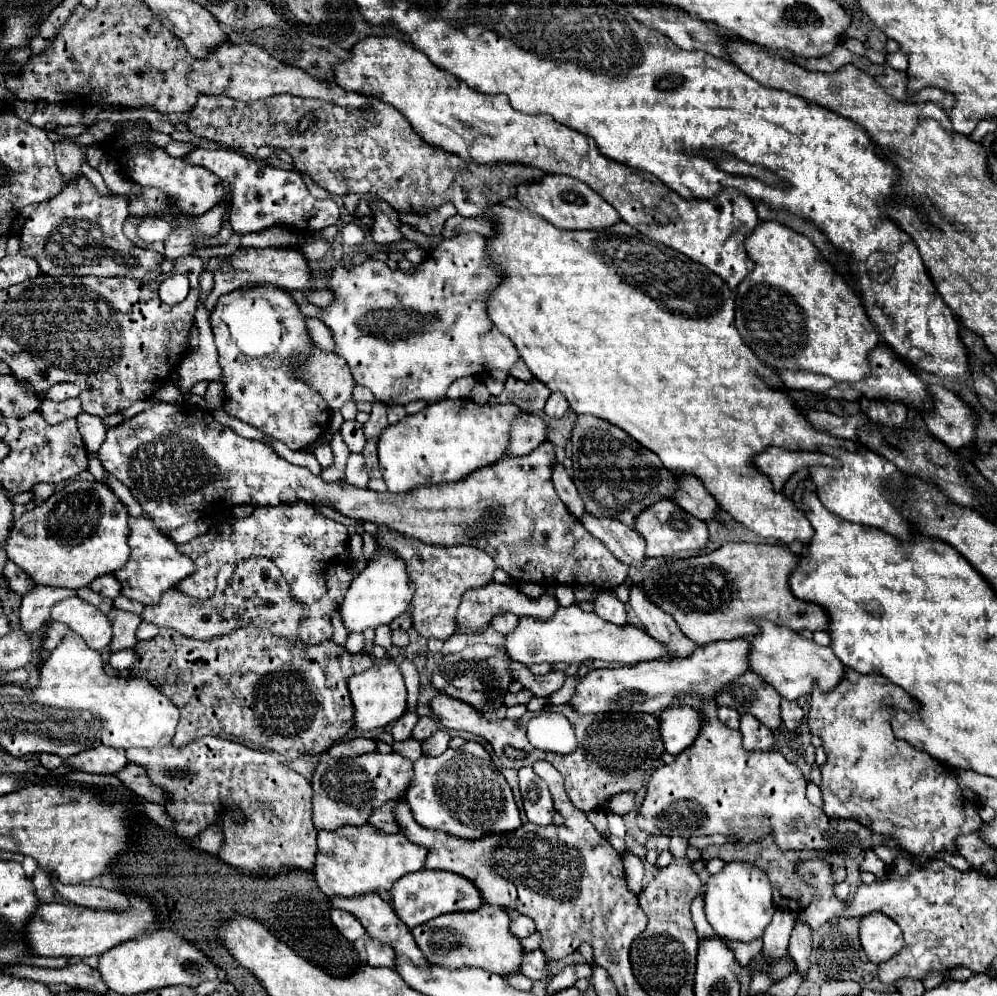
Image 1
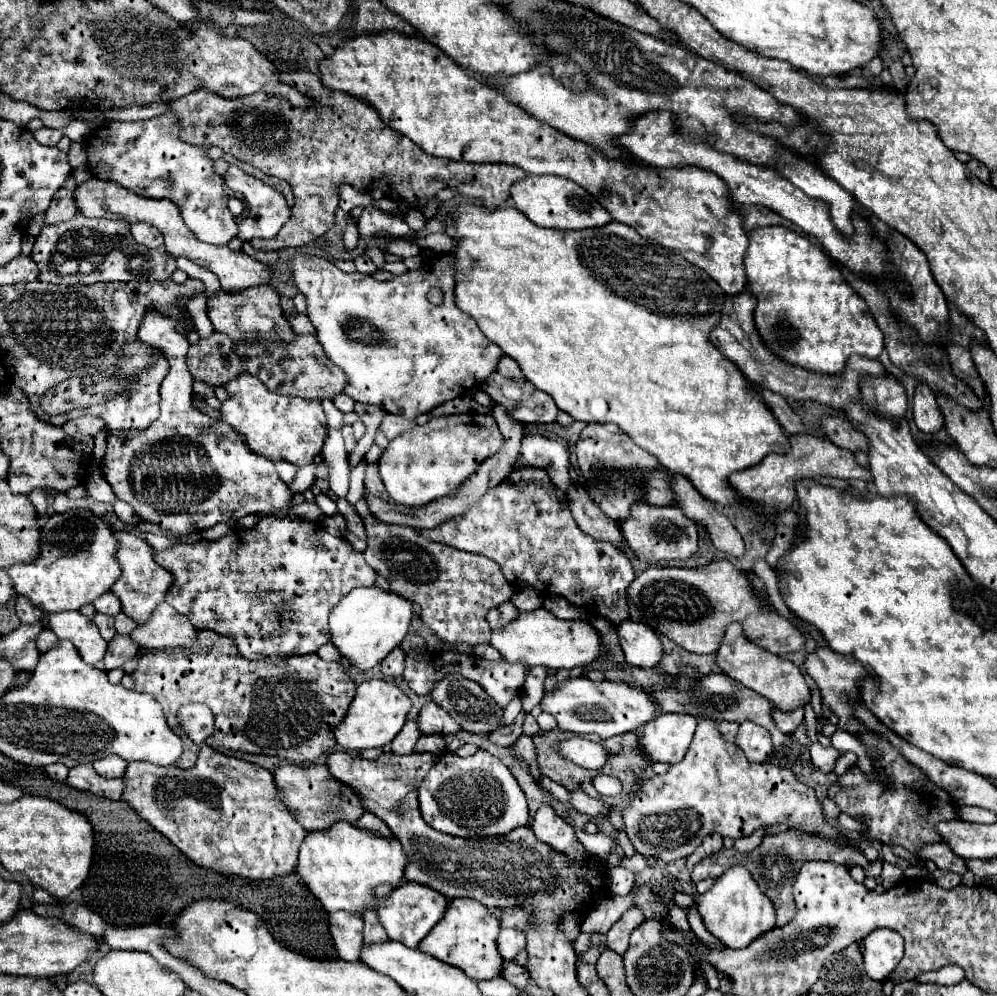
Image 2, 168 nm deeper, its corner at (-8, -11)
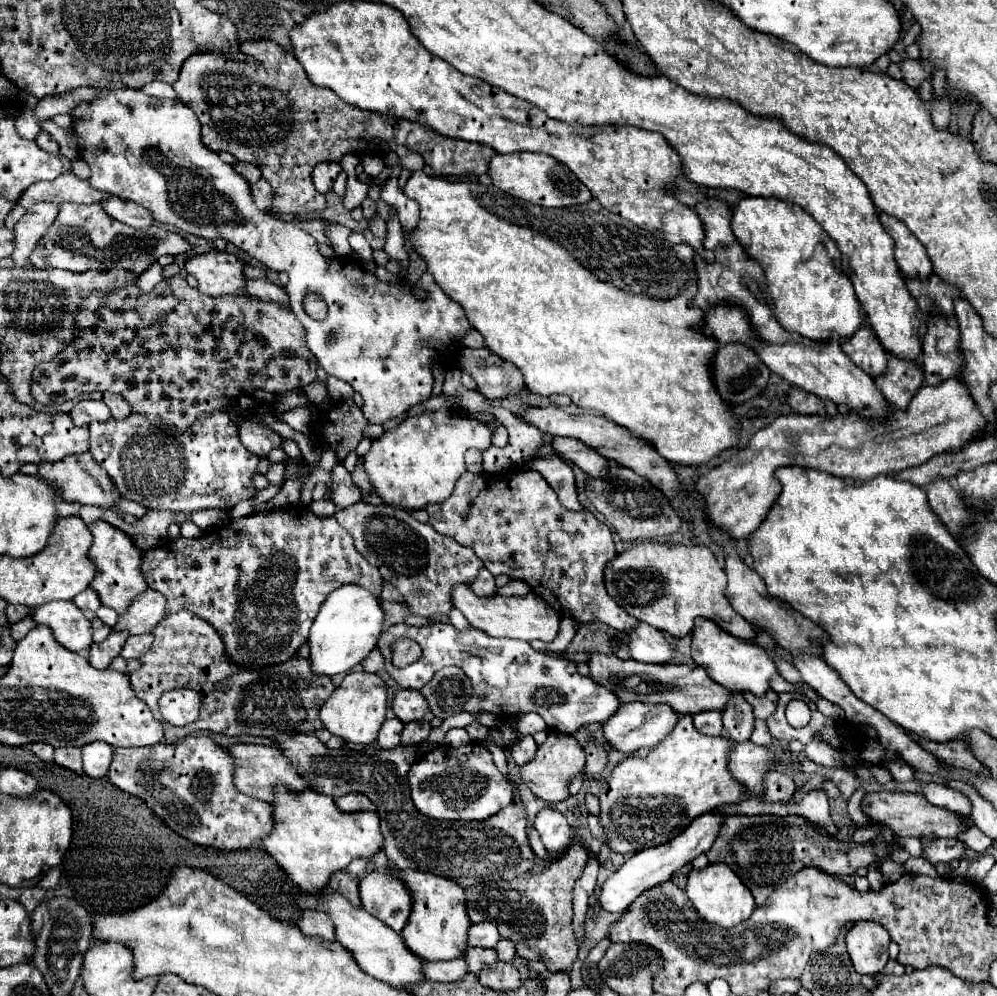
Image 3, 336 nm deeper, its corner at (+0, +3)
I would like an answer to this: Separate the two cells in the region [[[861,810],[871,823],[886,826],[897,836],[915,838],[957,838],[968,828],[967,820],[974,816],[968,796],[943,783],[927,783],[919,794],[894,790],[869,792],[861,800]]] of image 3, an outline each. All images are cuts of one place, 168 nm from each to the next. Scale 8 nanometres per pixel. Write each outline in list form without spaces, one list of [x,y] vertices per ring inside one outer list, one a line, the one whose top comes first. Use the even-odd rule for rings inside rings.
[[[927,783],[922,787],[922,796],[933,806],[945,808],[955,814],[966,817],[967,820],[974,816],[972,802],[966,794],[945,786],[943,783]]]
[[[878,791],[869,792],[861,800],[861,810],[867,816],[871,823],[886,826],[893,830],[897,836],[908,836],[915,838],[939,837],[939,838],[957,838],[960,833],[964,832],[968,827],[966,817],[955,814],[933,806],[929,803],[922,793],[914,794],[902,791]]]

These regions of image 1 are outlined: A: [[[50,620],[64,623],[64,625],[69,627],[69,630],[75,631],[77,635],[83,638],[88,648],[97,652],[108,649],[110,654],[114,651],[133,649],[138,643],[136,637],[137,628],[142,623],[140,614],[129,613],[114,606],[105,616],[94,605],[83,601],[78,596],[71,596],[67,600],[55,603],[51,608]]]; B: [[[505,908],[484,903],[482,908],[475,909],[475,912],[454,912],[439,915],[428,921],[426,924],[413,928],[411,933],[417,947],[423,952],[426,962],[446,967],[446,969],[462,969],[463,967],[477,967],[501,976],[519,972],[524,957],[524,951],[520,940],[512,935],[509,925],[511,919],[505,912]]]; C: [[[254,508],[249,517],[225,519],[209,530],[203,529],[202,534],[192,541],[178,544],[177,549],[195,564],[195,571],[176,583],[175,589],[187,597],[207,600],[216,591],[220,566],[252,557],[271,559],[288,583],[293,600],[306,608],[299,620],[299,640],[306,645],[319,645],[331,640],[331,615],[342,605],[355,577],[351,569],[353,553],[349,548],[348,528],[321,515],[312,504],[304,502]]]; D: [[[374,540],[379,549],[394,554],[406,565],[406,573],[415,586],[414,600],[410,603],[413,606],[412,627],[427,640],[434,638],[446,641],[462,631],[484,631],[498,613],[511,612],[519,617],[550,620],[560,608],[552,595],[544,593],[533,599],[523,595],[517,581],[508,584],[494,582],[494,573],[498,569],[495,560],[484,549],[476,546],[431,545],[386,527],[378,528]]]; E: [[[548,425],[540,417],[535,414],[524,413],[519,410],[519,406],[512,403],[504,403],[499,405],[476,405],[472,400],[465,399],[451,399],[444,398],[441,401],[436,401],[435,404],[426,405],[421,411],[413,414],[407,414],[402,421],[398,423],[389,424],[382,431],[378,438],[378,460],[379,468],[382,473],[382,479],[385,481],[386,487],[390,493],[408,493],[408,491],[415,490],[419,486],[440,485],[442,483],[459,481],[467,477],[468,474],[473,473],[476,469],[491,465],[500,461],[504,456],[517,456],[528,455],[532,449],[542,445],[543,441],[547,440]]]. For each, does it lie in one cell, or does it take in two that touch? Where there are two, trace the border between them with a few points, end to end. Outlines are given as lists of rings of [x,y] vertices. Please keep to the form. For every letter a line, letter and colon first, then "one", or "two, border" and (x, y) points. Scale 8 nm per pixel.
A: two, border (106, 616), (112, 629), (108, 648)
B: one
C: one
D: two, border (493, 582), (470, 588), (462, 596), (455, 614), (455, 622), (461, 631)
E: two, border (521, 411), (512, 420), (509, 427), (505, 455)

